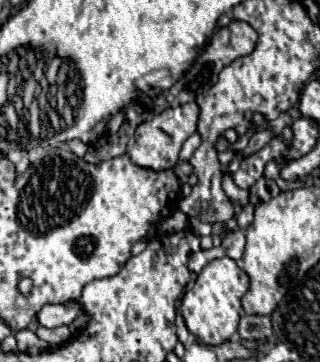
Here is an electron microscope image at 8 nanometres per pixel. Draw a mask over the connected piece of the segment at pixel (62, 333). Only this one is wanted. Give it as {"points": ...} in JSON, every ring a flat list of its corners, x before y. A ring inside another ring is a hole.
{"points":[[66,325,62,327,54,327,54,329,48,329,48,327,38,327,36,329,36,335,44,341,48,341,50,345,60,345,64,343,68,337,70,337,70,329]]}

